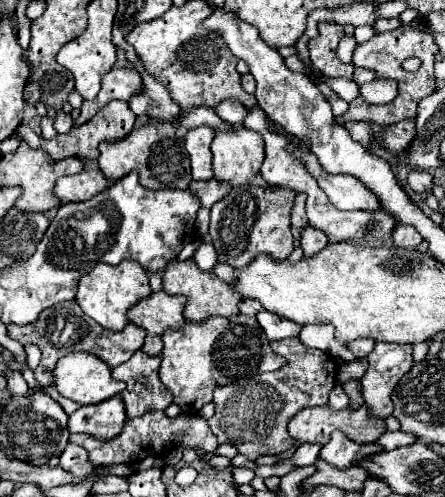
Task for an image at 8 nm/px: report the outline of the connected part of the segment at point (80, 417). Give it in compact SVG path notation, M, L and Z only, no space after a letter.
M114 396L104 402L78 408L68 420L68 430L84 432L98 440L110 440L116 434L120 434L124 420L126 420L126 412L122 398Z

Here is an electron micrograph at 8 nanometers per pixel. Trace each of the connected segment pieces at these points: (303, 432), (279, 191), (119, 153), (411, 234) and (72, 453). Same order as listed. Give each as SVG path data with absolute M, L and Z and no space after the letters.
M330 406L304 408L296 416L292 416L292 420L288 422L288 434L294 440L300 440L300 442L326 444L330 440L330 434L334 430L344 432L356 444L370 444L370 442L376 442L380 438L380 434L384 434L386 424L382 420L372 420L368 416L368 412L366 412L366 406L362 406L360 410L348 410L348 408L344 408L344 410L332 410Z
M248 184L232 188L228 196L210 208L210 236L218 252L218 260L232 268L246 266L254 256L268 254L274 260L286 260L294 248L290 232L290 208L294 192L276 186Z
M168 122L134 128L126 138L118 142L112 142L112 144L102 142L98 150L100 150L100 158L98 158L100 170L104 172L104 176L108 176L108 182L116 182L132 170L138 172L140 184L150 190L160 190L160 188L186 190L192 180L190 160L184 148L184 130L174 128Z
M396 226L392 238L394 246L398 248L418 248L418 244L422 242L422 236L412 226Z
M68 444L60 456L60 468L64 468L66 472L72 472L74 476L86 476L96 466L88 462L88 452L82 446Z

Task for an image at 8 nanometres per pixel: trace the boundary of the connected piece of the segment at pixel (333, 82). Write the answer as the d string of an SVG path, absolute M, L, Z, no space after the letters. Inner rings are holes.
M326 78L326 82L332 86L332 90L342 98L342 100L346 100L346 102L352 102L352 100L356 100L358 96L360 96L360 92L358 92L358 84L352 84L352 80L344 80L344 78L340 78L340 80L336 80L336 78Z

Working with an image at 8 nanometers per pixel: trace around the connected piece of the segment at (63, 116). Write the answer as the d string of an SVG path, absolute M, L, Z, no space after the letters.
M60 112L60 114L56 114L56 120L54 120L54 128L62 134L62 132L68 132L70 128L72 128L72 124L74 124L74 118L70 116L70 112Z

